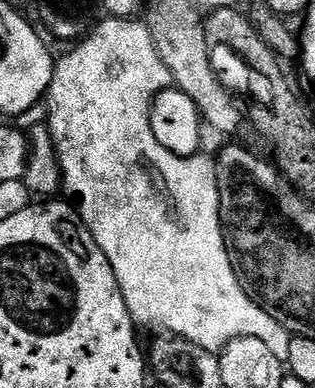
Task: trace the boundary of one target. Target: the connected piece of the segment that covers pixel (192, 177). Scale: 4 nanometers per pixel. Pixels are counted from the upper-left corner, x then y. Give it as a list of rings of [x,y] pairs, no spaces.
[[[113,16],[103,17],[103,22],[87,36],[77,43],[78,50],[66,54],[57,59],[52,76],[52,84],[48,91],[48,103],[50,102],[50,134],[46,130],[38,130],[32,134],[32,145],[28,150],[28,161],[24,181],[30,189],[31,195],[46,194],[42,196],[54,196],[58,190],[58,166],[62,169],[62,186],[66,189],[65,197],[76,207],[78,217],[82,219],[88,233],[94,237],[100,252],[112,264],[112,272],[120,284],[120,292],[124,296],[126,306],[130,309],[130,316],[139,327],[151,326],[154,332],[169,332],[171,335],[184,338],[186,341],[196,344],[200,348],[211,352],[220,352],[228,343],[237,338],[255,338],[261,340],[265,346],[283,364],[288,360],[288,348],[290,347],[290,335],[284,327],[276,324],[272,316],[268,316],[259,308],[247,294],[242,291],[236,280],[236,272],[228,260],[228,252],[222,235],[220,224],[220,196],[218,195],[218,168],[213,157],[205,158],[202,152],[193,154],[191,158],[176,156],[164,144],[156,140],[150,123],[150,109],[153,101],[160,91],[169,89],[173,82],[167,66],[159,58],[155,45],[152,44],[152,36],[146,25],[138,20],[127,20]]]

